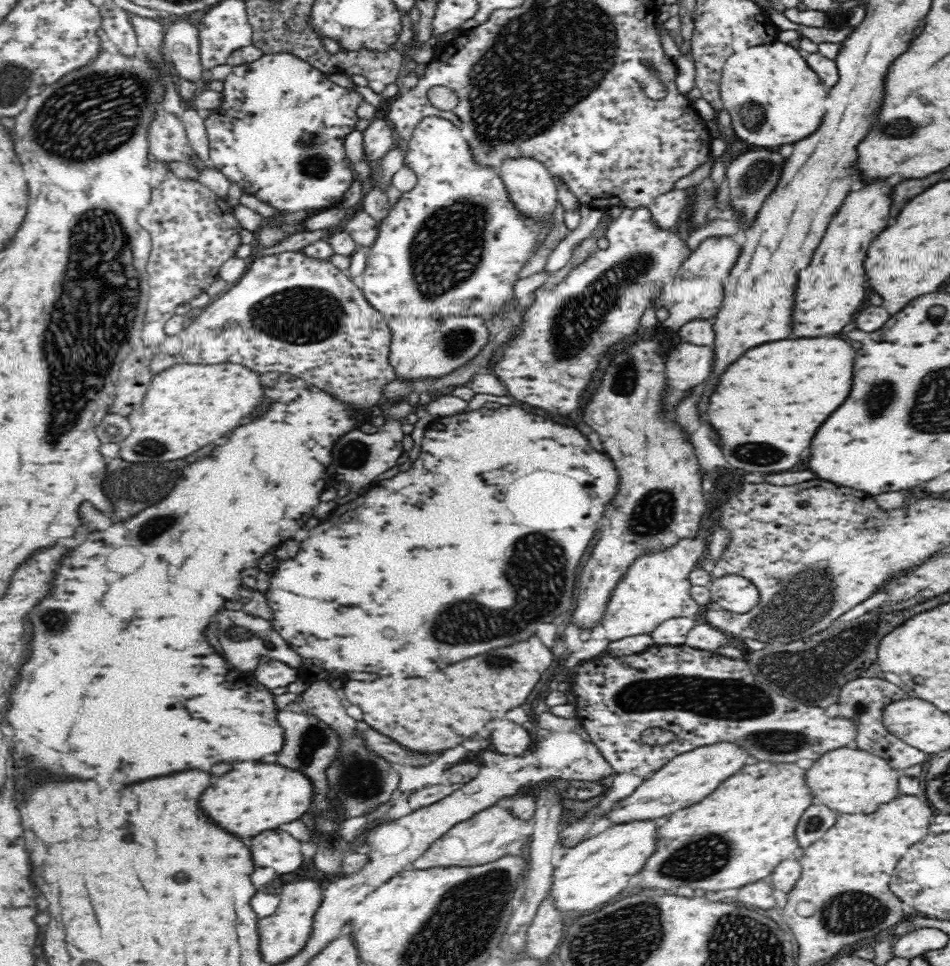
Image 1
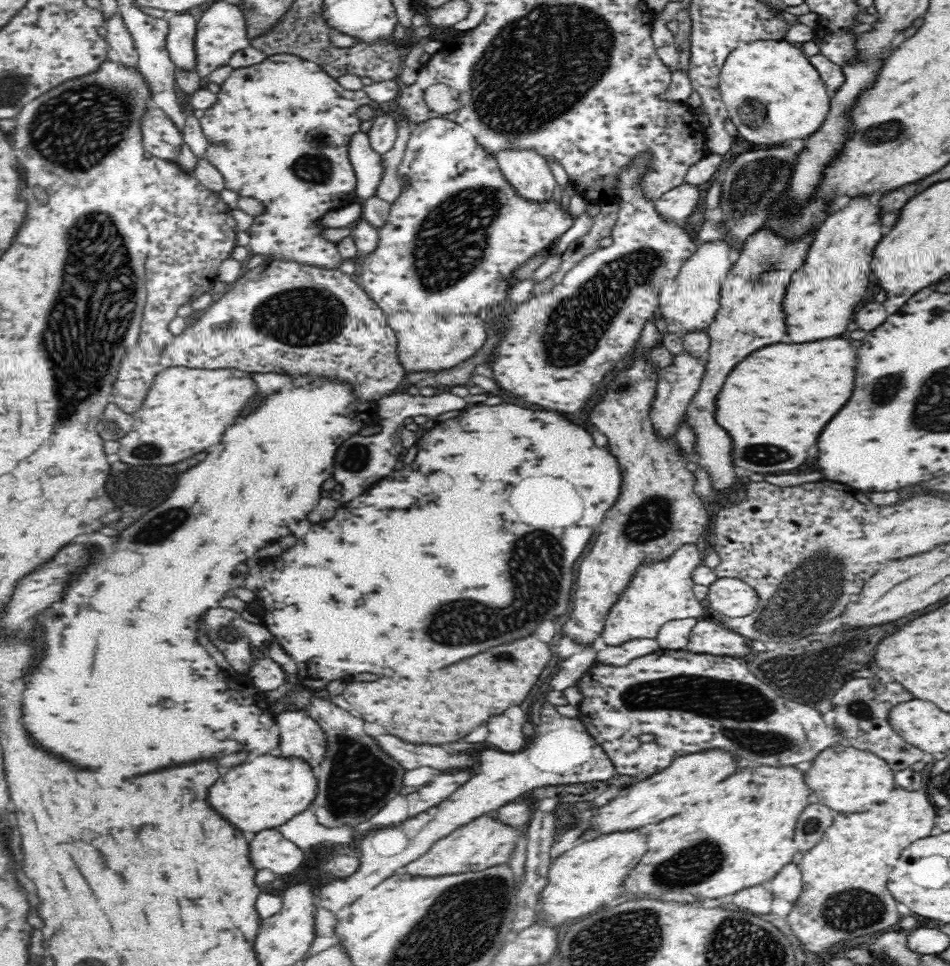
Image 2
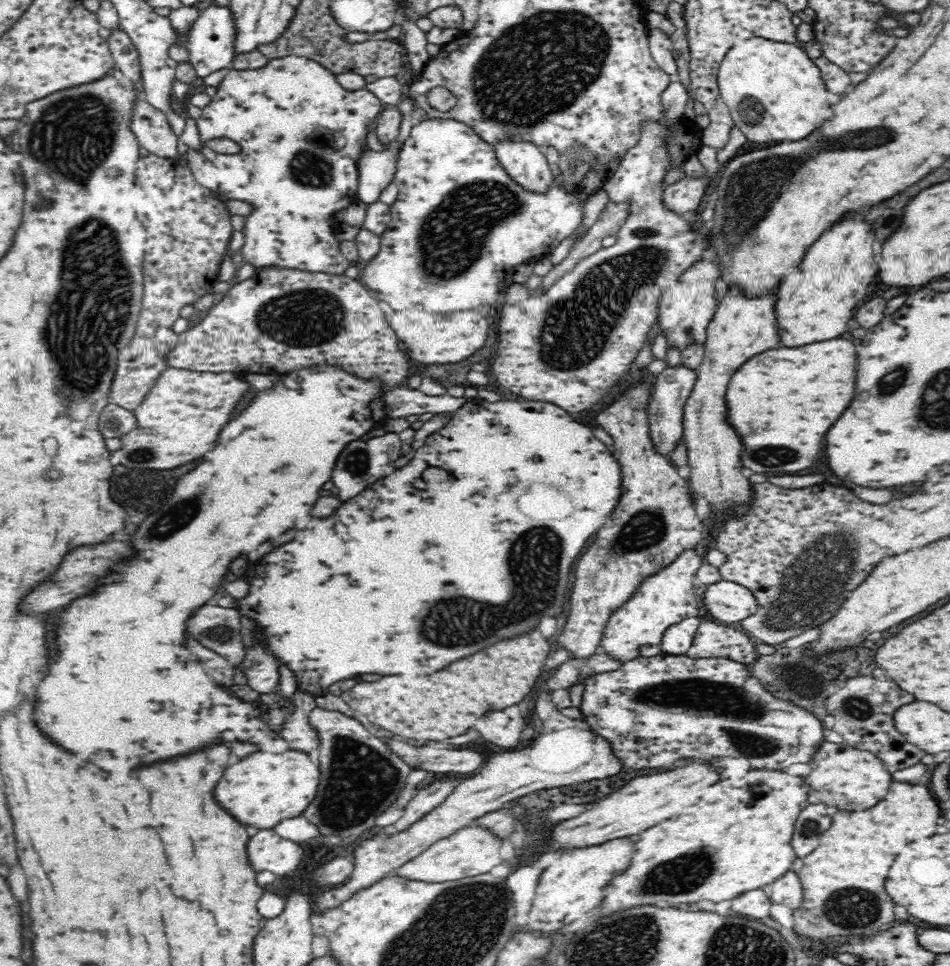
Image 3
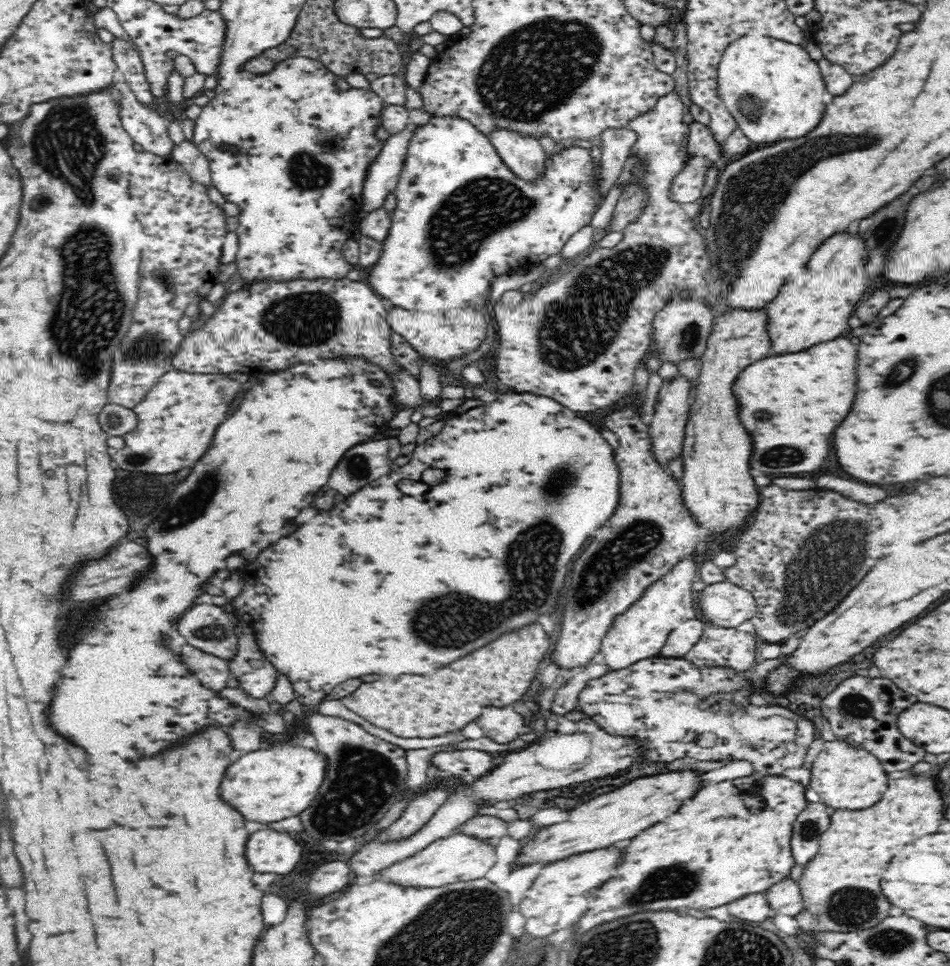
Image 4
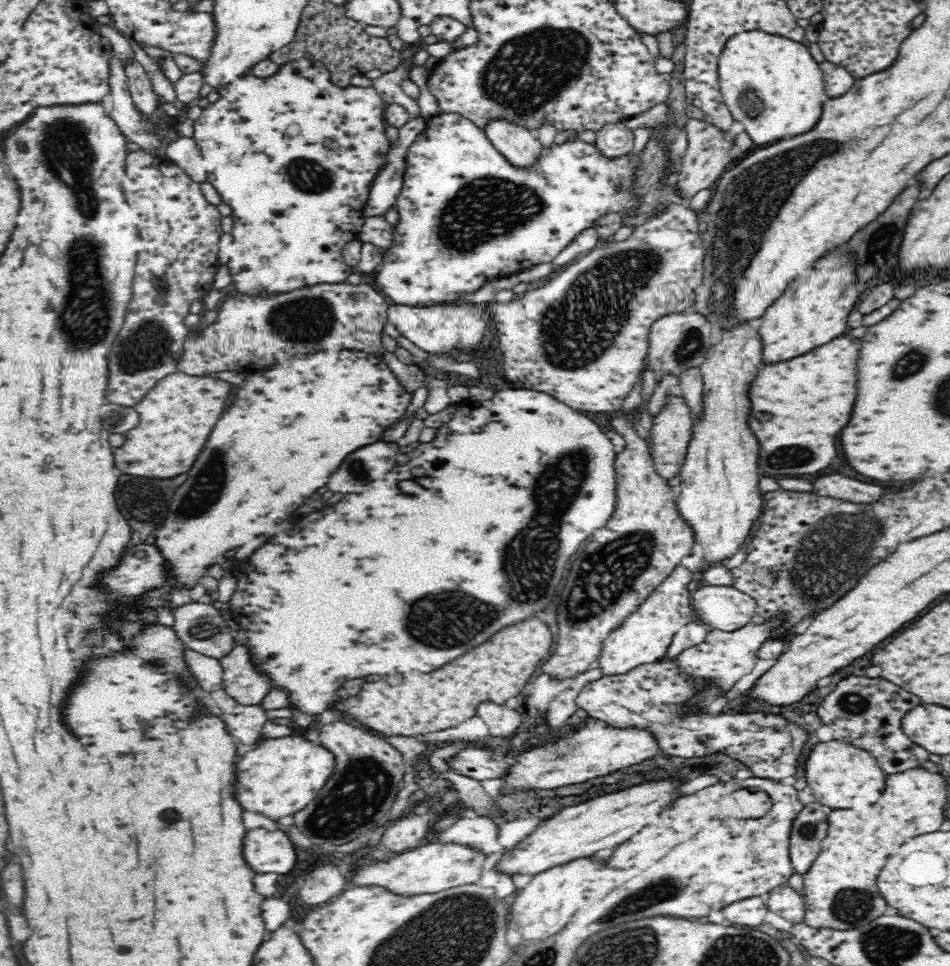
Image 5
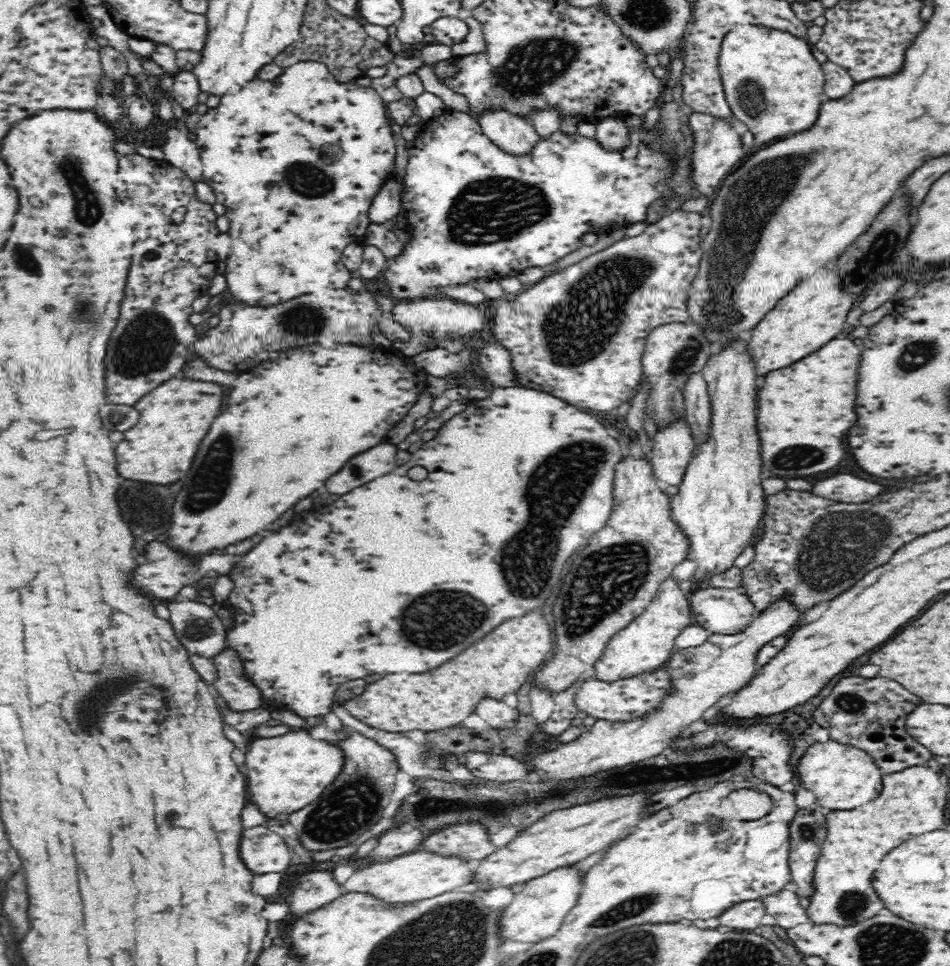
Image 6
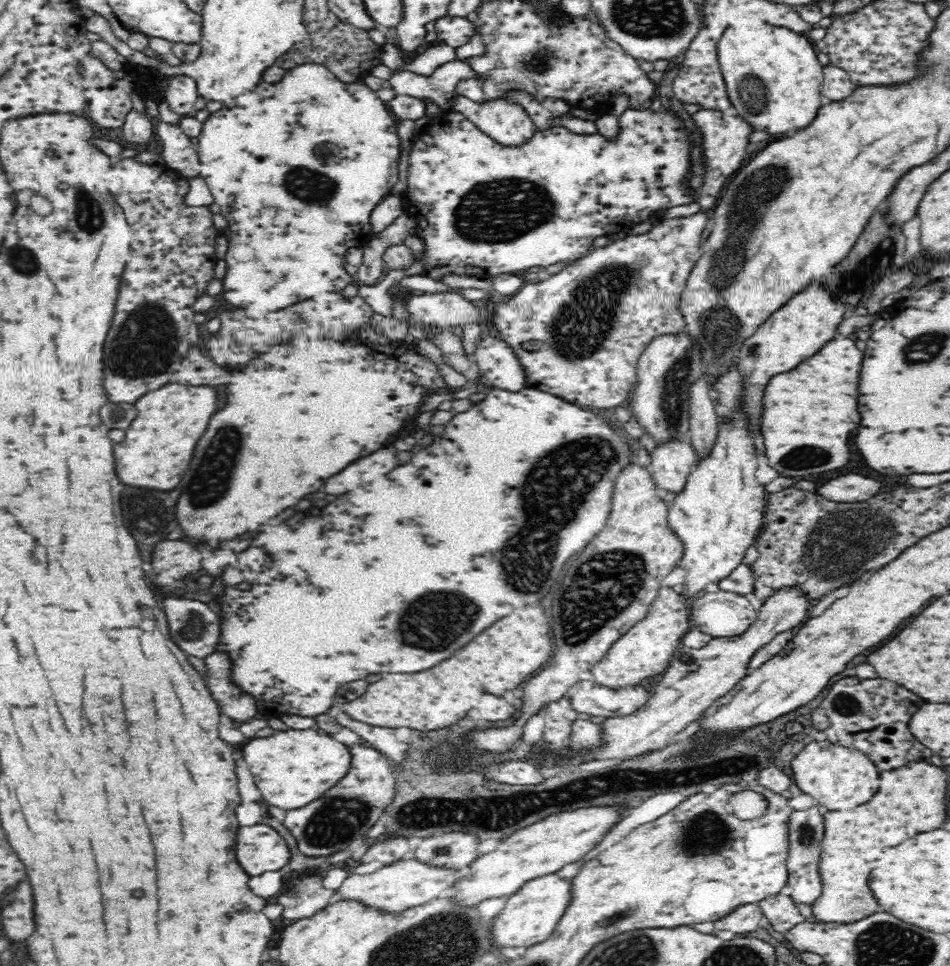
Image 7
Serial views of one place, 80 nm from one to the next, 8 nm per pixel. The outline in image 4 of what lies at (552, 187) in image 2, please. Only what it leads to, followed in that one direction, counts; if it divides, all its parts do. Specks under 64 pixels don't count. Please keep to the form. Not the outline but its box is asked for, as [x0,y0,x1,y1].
[488,129,549,183]

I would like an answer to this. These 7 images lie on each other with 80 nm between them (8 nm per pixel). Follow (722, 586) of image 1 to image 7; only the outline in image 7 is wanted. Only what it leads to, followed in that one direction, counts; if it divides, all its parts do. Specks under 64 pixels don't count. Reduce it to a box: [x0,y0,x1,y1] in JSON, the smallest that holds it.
[689,590,759,638]

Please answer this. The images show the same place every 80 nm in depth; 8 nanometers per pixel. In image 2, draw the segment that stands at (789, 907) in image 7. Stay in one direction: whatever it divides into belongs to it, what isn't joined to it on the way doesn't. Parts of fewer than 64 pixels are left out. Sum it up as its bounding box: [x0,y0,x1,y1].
[763,861,802,903]

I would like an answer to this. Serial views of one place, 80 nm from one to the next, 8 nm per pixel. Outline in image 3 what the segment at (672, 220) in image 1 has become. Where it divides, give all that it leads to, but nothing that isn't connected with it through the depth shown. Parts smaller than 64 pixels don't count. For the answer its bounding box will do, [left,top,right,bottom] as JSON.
[662,177,706,214]

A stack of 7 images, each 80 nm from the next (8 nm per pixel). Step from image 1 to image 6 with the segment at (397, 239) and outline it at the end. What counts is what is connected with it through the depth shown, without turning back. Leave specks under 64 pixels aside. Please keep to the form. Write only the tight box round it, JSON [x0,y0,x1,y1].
[382,110,672,301]

